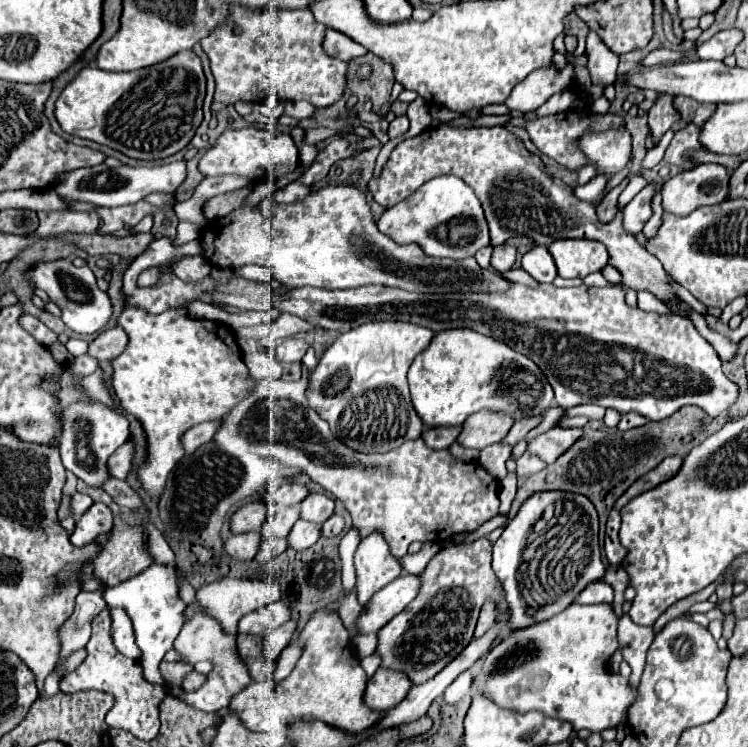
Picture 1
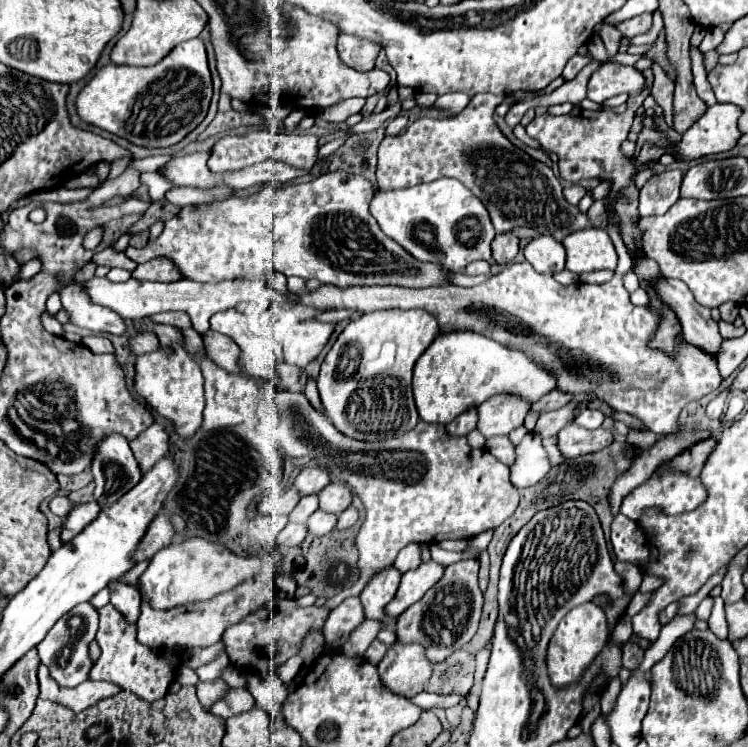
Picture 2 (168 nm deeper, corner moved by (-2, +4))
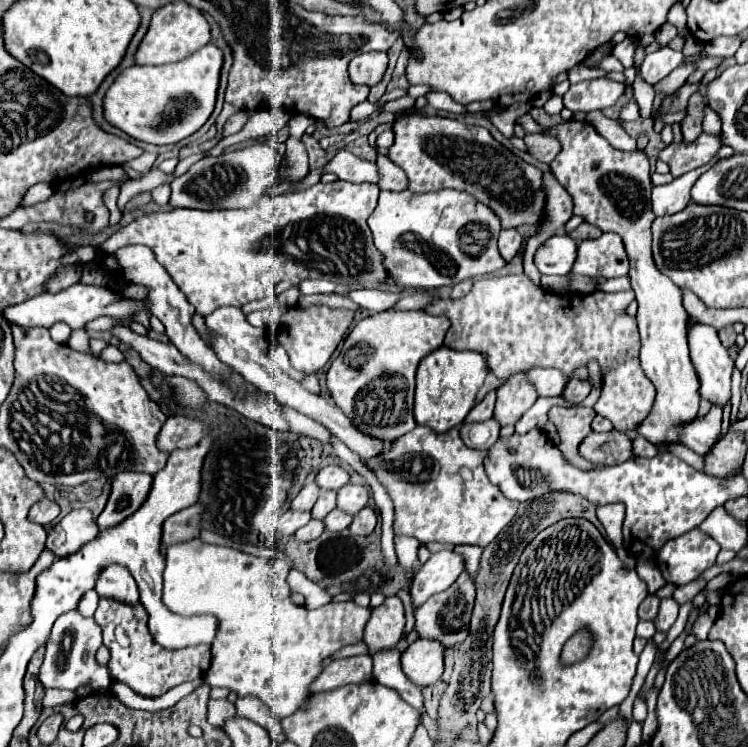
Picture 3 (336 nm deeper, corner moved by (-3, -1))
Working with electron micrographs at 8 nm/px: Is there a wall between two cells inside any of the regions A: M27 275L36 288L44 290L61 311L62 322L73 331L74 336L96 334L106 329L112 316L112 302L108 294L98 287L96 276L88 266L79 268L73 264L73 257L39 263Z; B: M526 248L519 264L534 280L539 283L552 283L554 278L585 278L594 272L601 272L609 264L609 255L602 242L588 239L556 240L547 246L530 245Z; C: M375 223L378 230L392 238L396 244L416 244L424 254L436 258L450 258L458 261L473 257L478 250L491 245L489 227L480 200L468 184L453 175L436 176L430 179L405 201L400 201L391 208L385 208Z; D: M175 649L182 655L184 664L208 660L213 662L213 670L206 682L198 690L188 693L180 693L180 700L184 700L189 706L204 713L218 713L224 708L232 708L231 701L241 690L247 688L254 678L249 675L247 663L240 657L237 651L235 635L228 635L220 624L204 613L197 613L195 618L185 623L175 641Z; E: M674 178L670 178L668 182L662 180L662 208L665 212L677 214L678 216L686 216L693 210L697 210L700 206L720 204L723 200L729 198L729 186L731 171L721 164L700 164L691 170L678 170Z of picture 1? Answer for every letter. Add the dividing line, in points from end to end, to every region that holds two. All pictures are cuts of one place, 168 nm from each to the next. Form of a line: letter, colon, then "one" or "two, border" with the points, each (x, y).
A: one
B: two, border (549, 247), (548, 251), (556, 266), (556, 273), (558, 275)
C: one
D: one
E: one

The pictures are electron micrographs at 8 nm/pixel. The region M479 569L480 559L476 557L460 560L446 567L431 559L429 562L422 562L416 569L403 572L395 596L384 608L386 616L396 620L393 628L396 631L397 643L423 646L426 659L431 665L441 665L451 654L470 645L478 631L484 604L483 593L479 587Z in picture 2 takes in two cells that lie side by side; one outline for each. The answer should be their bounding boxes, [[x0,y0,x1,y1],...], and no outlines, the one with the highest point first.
[[393,558,484,665],[384,559,444,619]]

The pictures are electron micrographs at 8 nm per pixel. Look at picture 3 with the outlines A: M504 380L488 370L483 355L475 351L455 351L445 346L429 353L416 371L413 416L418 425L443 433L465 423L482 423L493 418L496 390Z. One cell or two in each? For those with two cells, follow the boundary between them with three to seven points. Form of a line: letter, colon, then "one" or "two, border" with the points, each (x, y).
A: two, border (495, 390), (492, 388), (470, 410), (464, 421)

